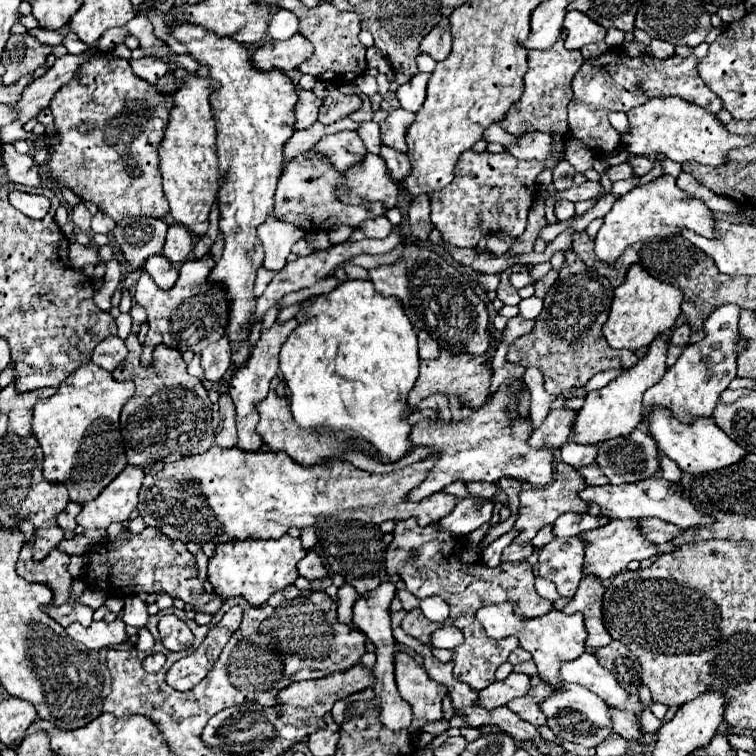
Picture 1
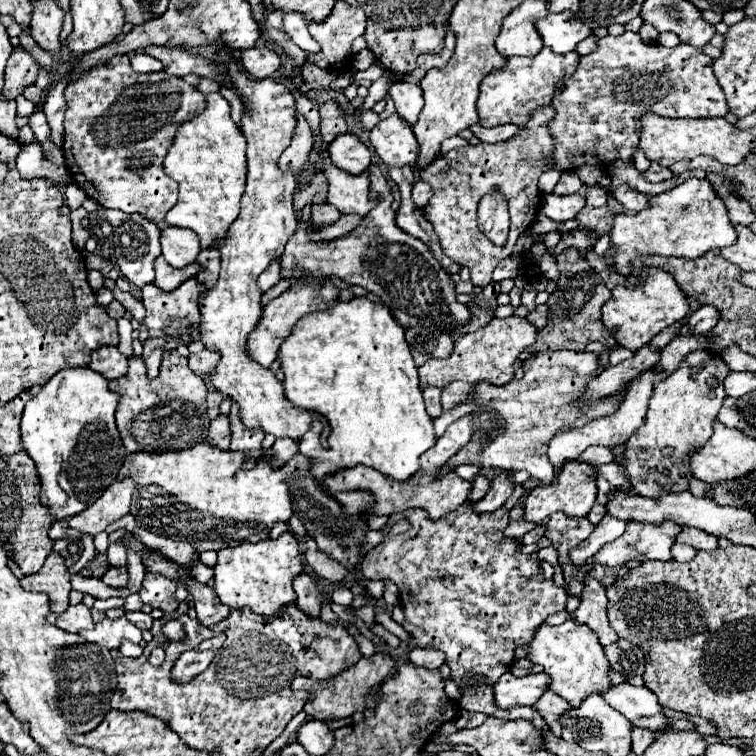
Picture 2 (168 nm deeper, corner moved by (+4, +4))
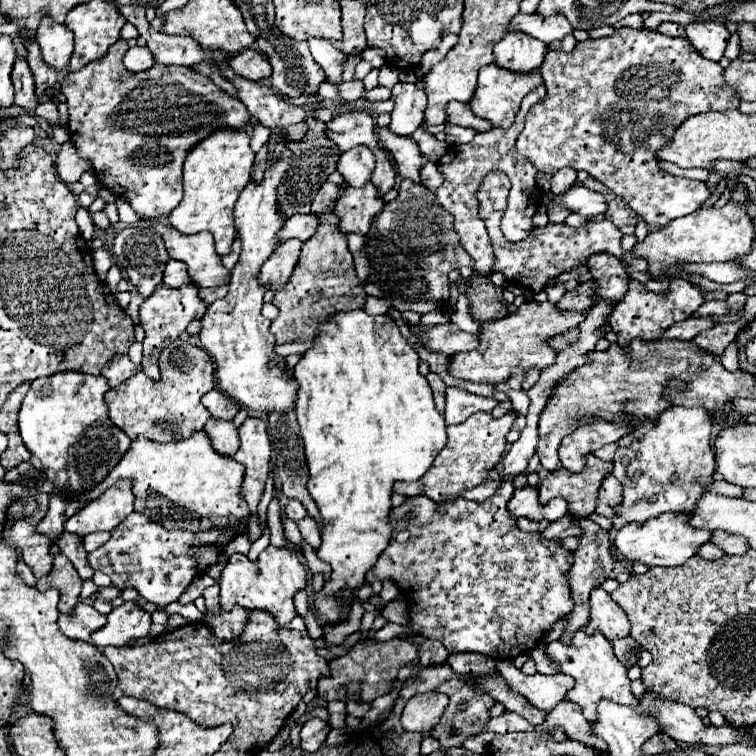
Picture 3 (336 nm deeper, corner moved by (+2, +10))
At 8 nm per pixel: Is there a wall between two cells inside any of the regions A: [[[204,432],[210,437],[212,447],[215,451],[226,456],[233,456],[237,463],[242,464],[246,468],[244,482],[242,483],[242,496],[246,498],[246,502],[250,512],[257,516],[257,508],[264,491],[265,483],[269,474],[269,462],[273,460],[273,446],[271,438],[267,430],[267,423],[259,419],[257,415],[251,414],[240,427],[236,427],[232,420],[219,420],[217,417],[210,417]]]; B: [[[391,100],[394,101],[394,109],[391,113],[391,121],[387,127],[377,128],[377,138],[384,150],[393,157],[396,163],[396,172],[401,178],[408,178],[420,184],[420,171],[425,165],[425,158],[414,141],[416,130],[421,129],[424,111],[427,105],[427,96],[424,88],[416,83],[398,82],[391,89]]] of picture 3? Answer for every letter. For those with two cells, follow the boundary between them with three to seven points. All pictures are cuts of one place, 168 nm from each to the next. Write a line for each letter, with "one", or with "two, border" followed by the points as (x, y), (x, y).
A: two, border (237, 428), (239, 444), (233, 456)
B: two, border (387, 125), (392, 132), (399, 135), (413, 136)

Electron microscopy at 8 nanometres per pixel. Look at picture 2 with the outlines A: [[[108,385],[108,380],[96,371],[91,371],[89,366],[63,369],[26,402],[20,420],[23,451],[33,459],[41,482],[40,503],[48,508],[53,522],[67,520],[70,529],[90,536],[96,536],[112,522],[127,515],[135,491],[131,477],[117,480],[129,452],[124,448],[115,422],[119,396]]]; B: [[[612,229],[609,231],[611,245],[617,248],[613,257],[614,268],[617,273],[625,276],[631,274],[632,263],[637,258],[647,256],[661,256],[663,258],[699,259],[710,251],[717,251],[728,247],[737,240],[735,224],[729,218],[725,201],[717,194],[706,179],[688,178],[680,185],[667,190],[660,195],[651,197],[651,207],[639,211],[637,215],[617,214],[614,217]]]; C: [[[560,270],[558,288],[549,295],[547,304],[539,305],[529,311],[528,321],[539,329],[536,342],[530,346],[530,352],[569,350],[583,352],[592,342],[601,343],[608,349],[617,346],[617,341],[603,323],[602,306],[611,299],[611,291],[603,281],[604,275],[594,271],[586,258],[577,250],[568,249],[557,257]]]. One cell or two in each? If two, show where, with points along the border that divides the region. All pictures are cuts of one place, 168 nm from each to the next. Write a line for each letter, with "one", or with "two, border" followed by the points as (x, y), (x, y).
A: two, border (116, 479), (90, 506), (72, 515), (67, 520)
B: one
C: two, border (547, 303), (549, 308), (547, 322), (539, 330)

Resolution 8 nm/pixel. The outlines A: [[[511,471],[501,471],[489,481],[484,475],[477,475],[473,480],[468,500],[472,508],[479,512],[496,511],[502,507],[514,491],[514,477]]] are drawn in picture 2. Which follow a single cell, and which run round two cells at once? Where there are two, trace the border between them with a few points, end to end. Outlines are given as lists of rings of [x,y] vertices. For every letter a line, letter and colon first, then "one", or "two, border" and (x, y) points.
A: two, border (491, 481), (487, 493), (478, 501), (471, 503)

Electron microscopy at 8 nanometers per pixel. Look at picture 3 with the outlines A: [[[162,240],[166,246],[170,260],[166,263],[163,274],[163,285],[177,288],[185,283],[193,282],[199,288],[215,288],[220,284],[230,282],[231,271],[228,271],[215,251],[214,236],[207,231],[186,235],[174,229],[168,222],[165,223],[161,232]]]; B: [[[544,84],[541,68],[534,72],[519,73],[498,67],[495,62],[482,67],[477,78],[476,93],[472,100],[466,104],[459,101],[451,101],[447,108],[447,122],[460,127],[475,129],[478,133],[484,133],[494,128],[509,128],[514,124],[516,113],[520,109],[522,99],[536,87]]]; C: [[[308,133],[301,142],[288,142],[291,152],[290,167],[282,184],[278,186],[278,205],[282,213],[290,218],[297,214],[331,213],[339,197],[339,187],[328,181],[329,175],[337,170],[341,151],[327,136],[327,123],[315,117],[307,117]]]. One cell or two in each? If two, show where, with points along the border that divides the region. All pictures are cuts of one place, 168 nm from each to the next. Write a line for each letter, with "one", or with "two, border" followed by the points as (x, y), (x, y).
A: two, border (170, 258), (181, 260), (186, 265), (186, 271), (191, 281)
B: two, border (468, 103), (468, 107), (476, 115), (485, 118), (494, 127)
C: two, border (327, 180), (315, 193), (310, 203), (311, 211)

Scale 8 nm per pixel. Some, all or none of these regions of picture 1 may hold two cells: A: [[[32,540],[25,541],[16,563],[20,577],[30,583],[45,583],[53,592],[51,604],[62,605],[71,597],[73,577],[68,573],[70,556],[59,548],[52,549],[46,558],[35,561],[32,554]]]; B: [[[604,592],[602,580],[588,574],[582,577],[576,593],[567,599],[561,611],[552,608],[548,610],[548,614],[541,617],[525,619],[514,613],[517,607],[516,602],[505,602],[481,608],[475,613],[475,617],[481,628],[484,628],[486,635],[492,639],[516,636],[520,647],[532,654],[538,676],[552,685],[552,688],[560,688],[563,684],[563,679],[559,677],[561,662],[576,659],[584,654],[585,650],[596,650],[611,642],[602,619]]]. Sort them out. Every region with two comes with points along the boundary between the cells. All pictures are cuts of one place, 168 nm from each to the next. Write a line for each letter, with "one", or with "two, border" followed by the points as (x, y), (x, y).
A: one
B: two, border (560, 611), (566, 613), (578, 611), (582, 615), (586, 634), (584, 639), (585, 649)

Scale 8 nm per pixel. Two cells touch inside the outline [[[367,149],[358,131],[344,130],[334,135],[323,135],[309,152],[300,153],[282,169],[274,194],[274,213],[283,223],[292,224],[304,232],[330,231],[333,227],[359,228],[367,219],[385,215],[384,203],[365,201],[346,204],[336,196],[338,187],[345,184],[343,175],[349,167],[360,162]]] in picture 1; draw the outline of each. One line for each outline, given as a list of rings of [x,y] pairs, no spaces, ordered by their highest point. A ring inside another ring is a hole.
[[[344,130],[334,135],[323,135],[310,151],[321,155],[336,171],[344,174],[349,167],[361,161],[367,149],[358,131]]]
[[[304,152],[282,169],[274,194],[274,213],[283,223],[292,224],[304,232],[330,231],[333,227],[359,228],[367,219],[385,215],[384,203],[365,201],[361,204],[346,204],[336,196],[338,187],[345,184],[345,176],[330,166],[321,155]]]

